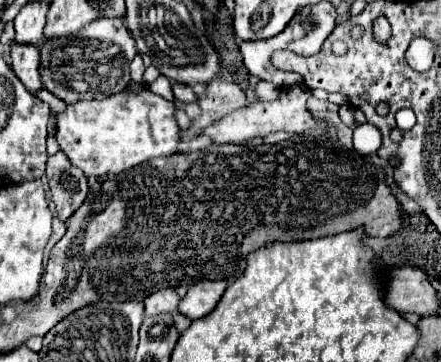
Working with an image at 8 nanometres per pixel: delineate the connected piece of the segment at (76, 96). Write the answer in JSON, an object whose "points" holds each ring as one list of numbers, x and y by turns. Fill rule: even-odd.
{"points":[[99,17,77,33,45,39,39,53,39,75,43,89,51,91,65,103,77,103,85,99,105,99,113,93,123,91,131,81,129,65,137,49,131,33,127,27,123,27,123,19]]}

